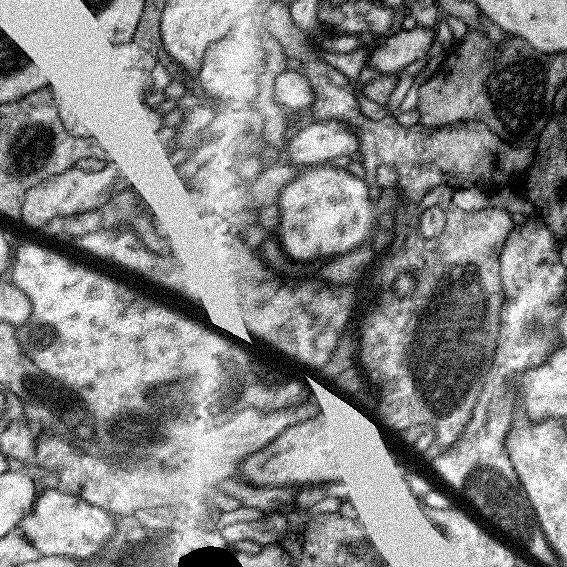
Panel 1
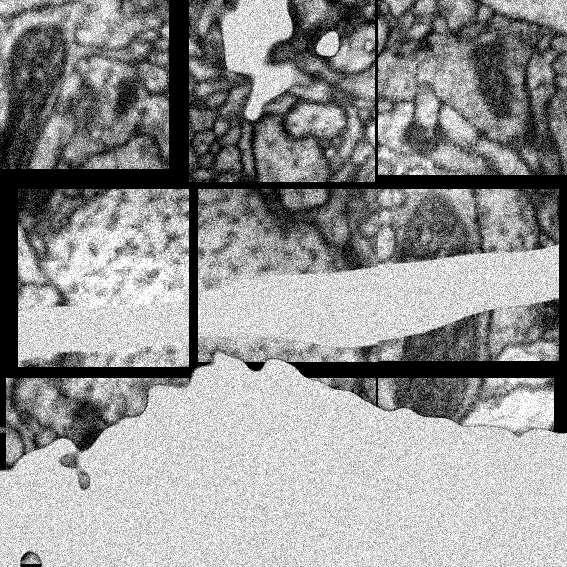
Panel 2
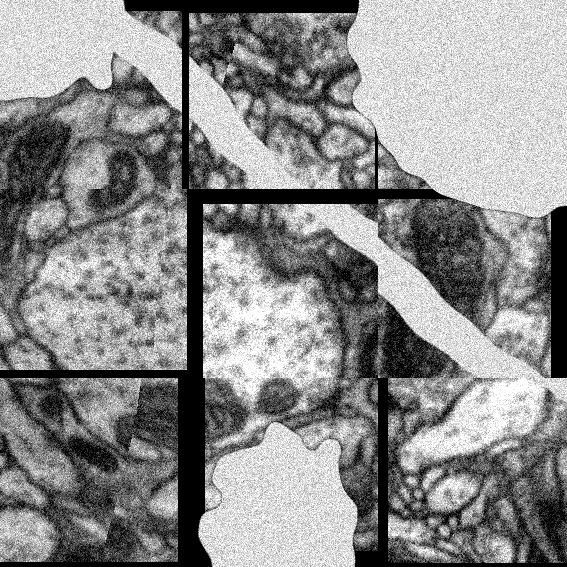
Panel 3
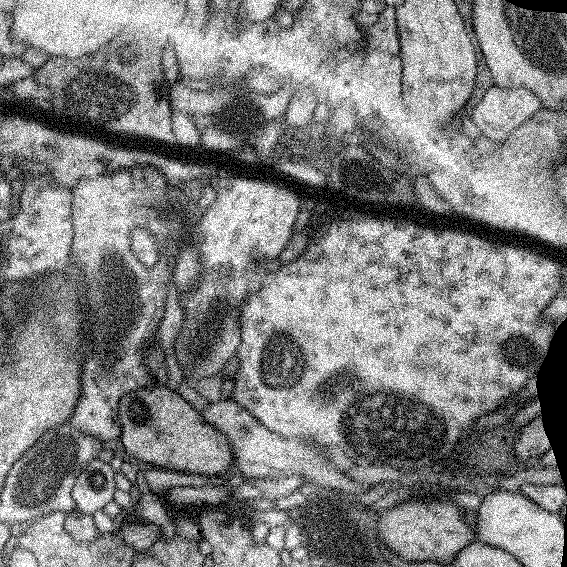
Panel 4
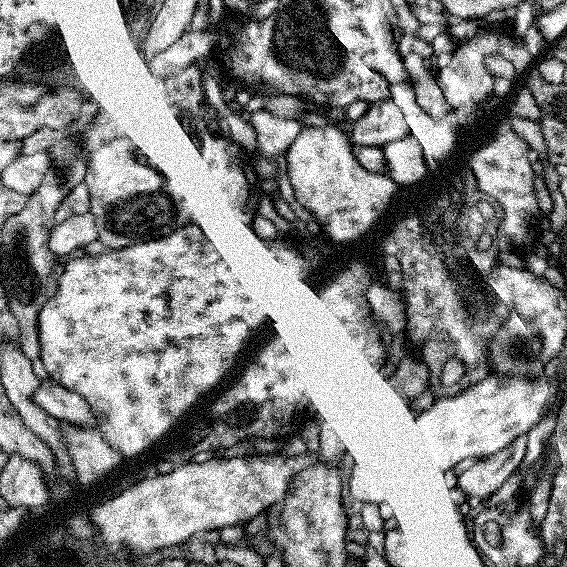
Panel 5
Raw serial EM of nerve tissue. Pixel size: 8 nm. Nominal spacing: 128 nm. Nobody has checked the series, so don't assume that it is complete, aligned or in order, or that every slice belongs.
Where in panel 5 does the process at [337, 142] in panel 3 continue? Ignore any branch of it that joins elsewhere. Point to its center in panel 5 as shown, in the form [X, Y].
[407, 160]

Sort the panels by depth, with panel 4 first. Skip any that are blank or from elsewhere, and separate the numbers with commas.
4, 1, 2, 3, 5

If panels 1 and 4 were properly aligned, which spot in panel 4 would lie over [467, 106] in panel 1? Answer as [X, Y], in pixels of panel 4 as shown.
[129, 123]

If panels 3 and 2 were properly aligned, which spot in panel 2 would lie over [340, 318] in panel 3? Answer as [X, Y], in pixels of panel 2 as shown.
[344, 249]

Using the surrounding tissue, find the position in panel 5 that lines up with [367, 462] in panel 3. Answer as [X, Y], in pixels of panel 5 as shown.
[320, 499]

